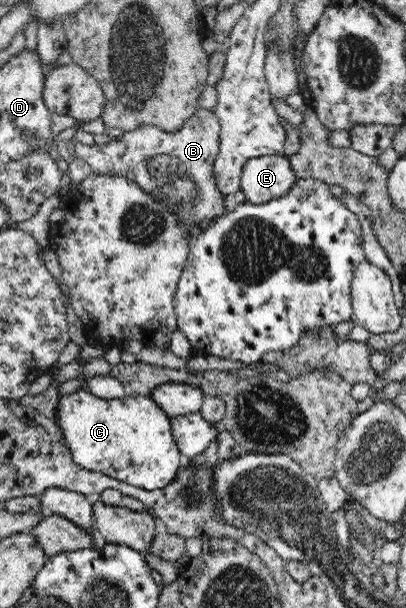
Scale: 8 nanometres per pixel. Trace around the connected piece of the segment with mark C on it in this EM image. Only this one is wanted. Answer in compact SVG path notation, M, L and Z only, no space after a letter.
M84 387L60 396L56 415L61 442L69 449L73 462L83 469L153 491L169 485L184 463L171 433L170 418L149 396L101 399Z

